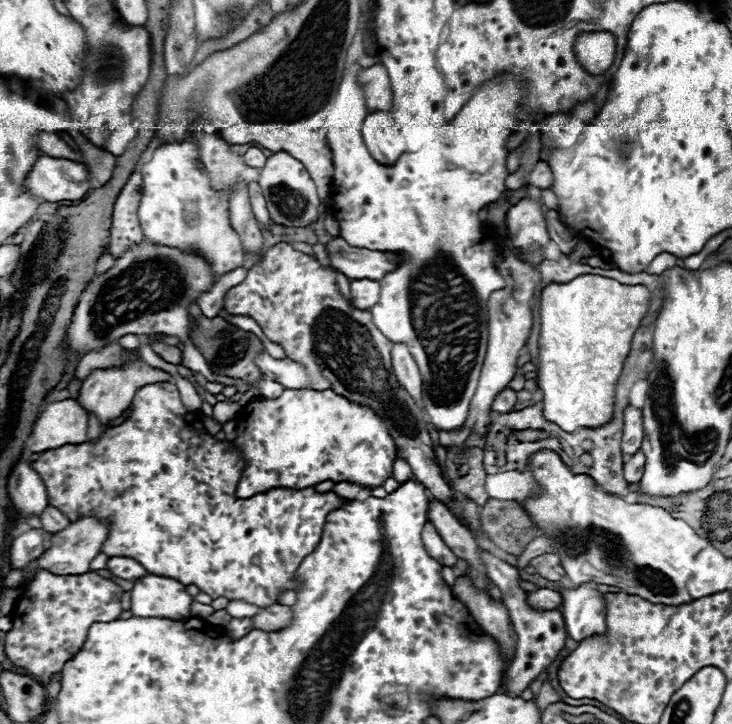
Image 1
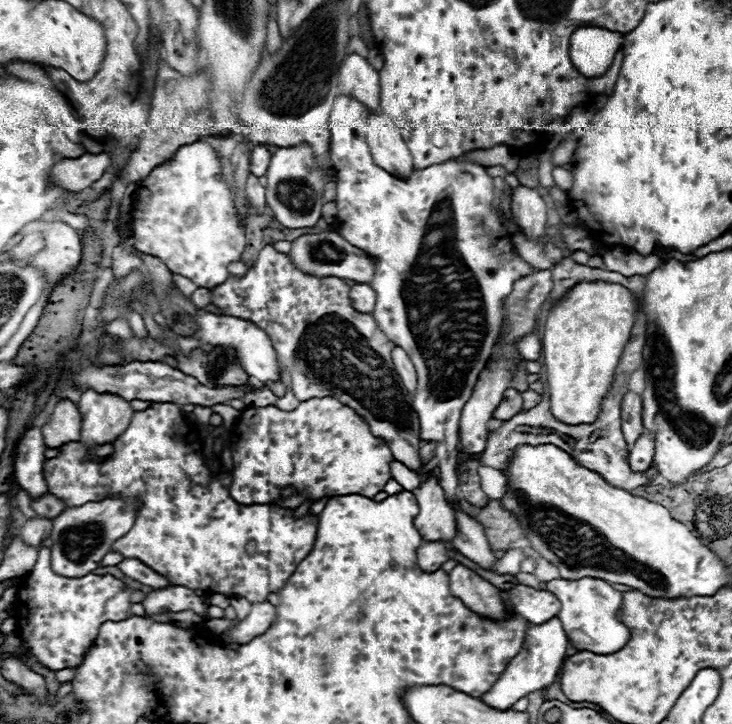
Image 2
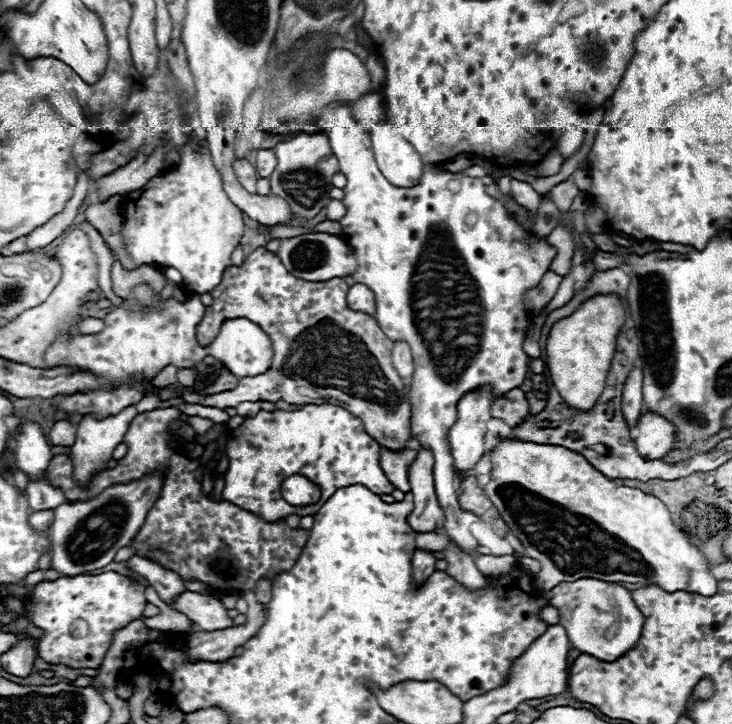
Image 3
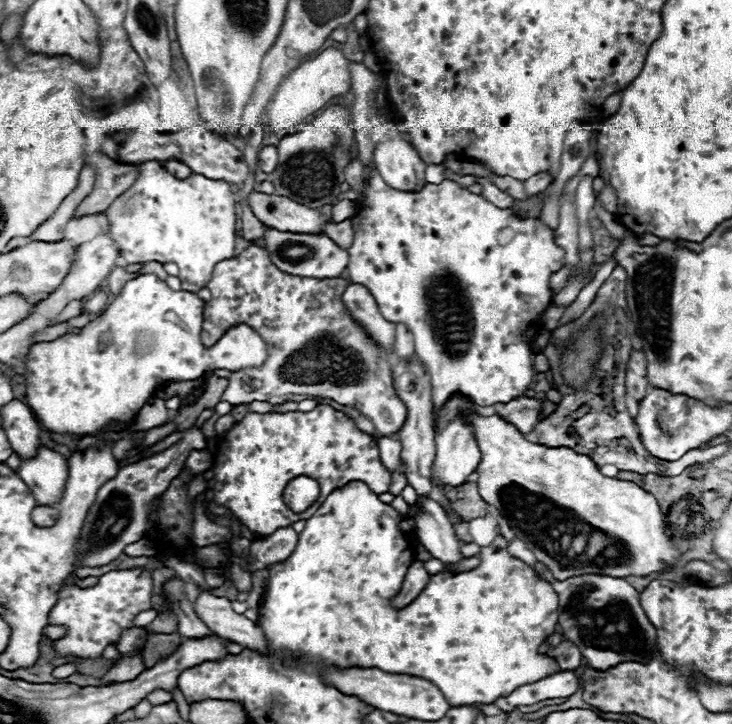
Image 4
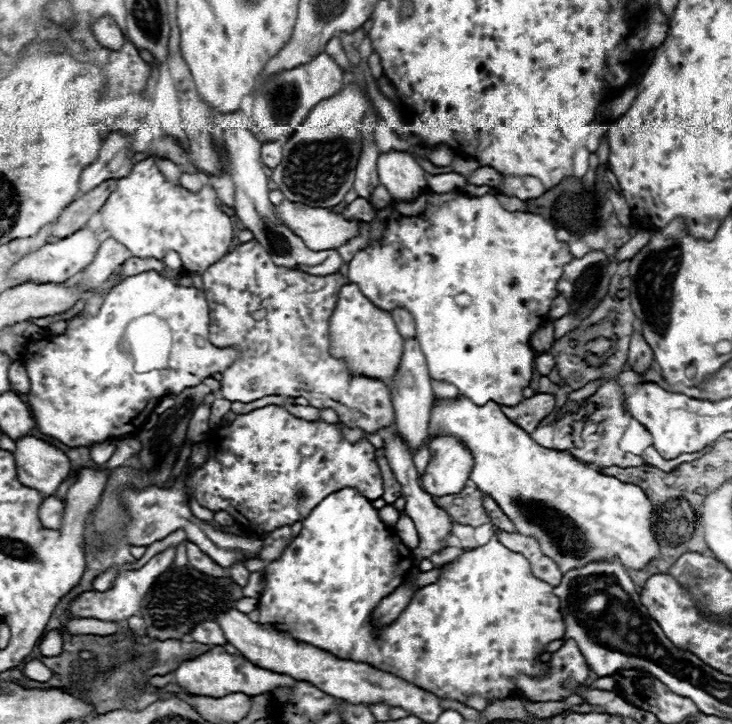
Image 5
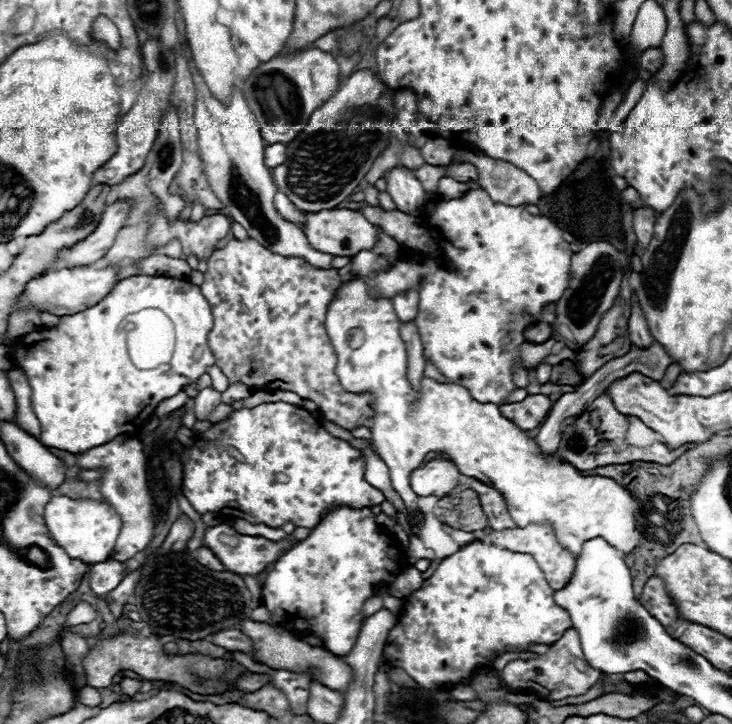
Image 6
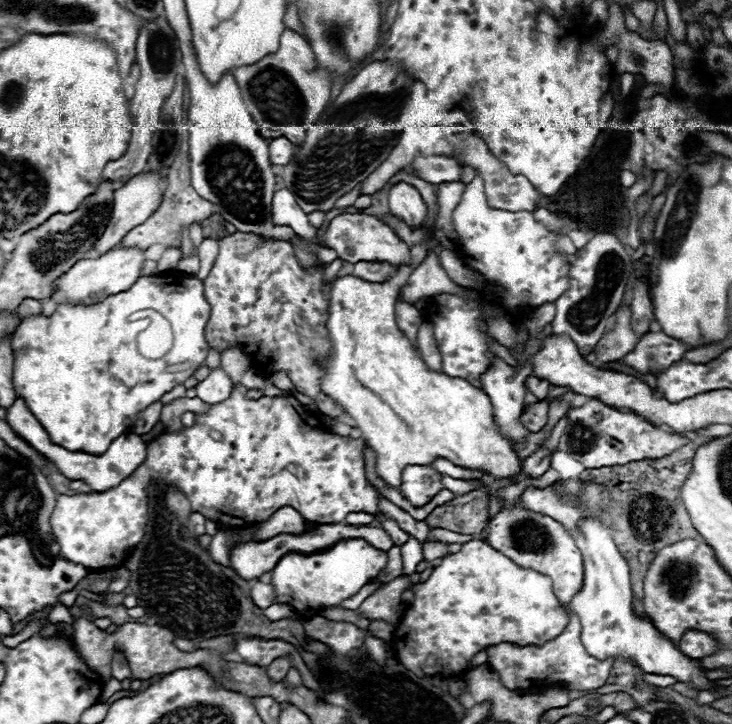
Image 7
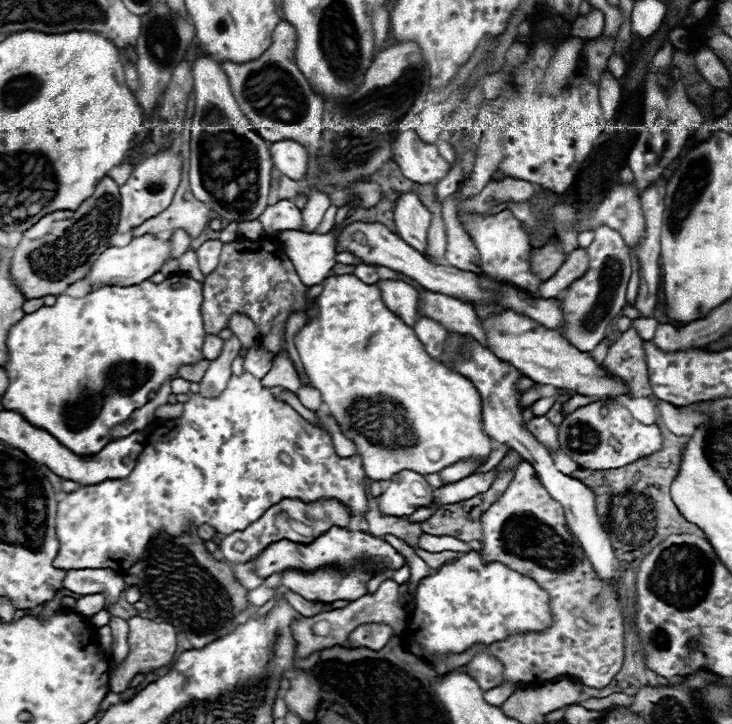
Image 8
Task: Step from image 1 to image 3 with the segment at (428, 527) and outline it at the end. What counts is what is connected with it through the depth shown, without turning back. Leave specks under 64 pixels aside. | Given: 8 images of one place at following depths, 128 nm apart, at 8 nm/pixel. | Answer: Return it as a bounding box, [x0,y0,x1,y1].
[412,550,436,582]

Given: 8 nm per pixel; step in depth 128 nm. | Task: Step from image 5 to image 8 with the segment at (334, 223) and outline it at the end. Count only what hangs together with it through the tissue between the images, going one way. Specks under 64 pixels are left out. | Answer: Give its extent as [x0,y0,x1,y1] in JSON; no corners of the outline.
[338,222,496,304]

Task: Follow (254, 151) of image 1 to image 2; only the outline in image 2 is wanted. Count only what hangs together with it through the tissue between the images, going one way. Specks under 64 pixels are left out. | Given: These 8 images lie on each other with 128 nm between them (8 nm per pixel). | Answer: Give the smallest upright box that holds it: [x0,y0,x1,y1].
[250,144,272,176]

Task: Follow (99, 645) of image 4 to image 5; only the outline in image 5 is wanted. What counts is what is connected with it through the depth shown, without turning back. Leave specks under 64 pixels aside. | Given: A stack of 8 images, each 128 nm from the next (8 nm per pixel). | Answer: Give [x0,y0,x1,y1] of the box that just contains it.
[70,548,176,622]

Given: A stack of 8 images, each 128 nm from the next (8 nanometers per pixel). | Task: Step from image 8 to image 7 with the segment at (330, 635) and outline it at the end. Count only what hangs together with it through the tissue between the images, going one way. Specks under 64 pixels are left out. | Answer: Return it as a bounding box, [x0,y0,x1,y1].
[262,576,410,682]

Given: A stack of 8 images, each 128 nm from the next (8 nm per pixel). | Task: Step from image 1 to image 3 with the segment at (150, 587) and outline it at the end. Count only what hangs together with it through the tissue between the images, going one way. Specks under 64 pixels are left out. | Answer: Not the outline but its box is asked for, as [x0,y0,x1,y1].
[170,592,236,632]

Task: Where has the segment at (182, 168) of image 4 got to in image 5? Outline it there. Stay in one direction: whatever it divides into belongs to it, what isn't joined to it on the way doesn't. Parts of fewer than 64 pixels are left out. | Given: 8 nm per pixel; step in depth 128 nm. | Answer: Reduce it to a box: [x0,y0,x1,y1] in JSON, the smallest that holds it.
[180,174,202,192]

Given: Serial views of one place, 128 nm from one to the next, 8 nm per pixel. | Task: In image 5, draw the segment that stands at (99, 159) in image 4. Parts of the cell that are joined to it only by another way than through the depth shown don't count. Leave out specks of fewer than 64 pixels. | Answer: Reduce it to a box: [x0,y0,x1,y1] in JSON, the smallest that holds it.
[52,180,118,240]

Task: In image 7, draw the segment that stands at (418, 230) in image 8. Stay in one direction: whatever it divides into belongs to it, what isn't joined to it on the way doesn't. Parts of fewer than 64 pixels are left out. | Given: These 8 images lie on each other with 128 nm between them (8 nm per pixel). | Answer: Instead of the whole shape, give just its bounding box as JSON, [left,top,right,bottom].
[388,182,428,228]

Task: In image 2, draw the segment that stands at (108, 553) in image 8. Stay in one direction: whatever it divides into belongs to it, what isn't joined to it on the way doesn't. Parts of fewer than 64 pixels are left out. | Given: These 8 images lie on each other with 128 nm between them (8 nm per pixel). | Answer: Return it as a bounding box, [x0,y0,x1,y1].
[20,398,392,548]

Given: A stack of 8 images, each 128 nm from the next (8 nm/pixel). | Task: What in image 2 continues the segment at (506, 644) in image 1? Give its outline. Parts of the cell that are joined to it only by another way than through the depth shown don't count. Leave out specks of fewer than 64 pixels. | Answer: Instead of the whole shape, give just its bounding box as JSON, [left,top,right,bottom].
[450,564,508,620]

